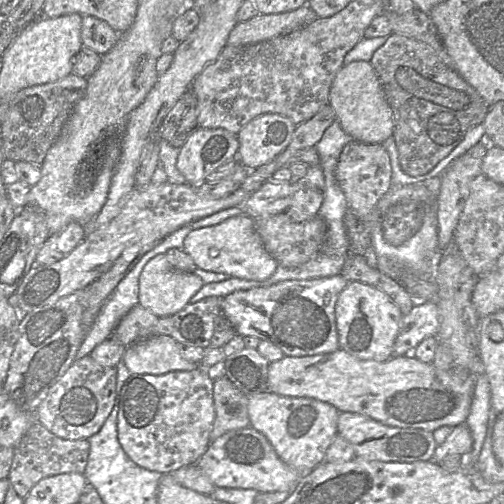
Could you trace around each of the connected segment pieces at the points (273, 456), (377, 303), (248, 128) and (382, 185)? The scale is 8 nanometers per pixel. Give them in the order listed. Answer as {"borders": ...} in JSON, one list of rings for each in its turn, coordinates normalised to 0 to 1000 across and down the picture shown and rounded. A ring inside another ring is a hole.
{"borders":[[[[498,845],[452,855],[417,877],[389,923],[427,966],[502,970],[514,978],[577,978],[601,944],[565,921],[530,869]]],[[[710,558],[692,560],[665,605],[673,692],[716,714],[772,714],[798,627],[790,607],[760,577]]],[[[522,226],[494,240],[468,266],[472,321],[506,337],[556,306],[575,284],[587,248],[552,226]]],[[[698,278],[681,294],[665,353],[681,379],[692,419],[712,438],[728,437],[756,391],[776,373],[776,327],[768,300],[758,286],[730,286]]]]}

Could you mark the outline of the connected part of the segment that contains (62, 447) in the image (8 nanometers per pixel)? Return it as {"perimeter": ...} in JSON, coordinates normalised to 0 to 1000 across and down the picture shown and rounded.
{"perimeter":[[[69,833],[28,889],[18,954],[42,988],[50,988],[81,950],[127,938],[159,938],[175,917],[179,881],[173,871],[133,873],[99,857]]]}

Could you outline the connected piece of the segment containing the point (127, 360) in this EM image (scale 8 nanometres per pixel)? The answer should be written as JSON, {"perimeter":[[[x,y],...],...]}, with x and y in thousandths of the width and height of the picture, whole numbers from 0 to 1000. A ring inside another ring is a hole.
{"perimeter":[[[325,663],[302,665],[250,688],[242,716],[262,742],[323,744],[401,728],[363,710],[351,679]]]}

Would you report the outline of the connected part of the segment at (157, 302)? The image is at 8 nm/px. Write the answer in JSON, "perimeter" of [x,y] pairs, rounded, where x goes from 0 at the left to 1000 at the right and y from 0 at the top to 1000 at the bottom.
{"perimeter":[[[313,504],[292,520],[278,544],[274,603],[313,629],[337,627],[373,605],[403,563],[395,548],[345,534],[327,504]]]}

